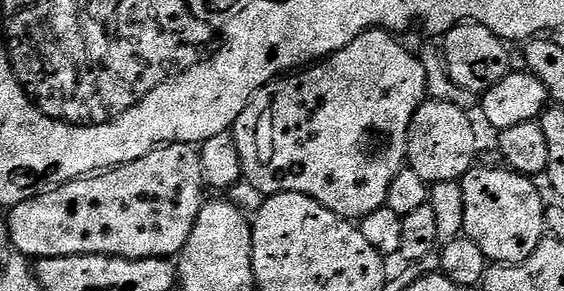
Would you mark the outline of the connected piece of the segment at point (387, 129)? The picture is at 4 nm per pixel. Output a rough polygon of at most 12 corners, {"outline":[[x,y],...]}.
{"outline":[[383,28],[253,92],[243,179],[385,207],[428,96]]}

